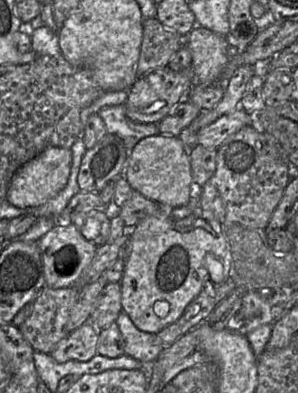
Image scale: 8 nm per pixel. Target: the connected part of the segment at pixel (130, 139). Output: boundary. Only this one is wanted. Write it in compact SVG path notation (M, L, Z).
M124 104L103 107L97 114L103 120L107 133L121 138L127 153L131 153L142 139L160 134L158 124L142 124L130 120L126 116Z

